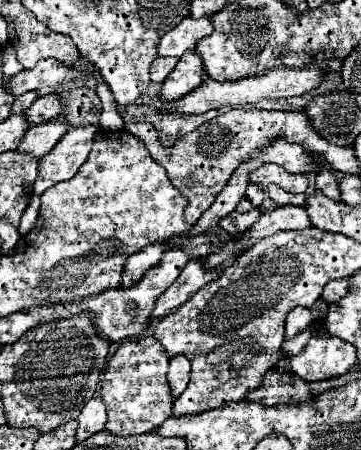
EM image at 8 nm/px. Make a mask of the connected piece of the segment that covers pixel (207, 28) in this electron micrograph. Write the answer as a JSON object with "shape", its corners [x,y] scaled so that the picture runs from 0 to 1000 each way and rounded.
{"shape":[[[515,38],[493,51],[493,60],[465,69],[443,87],[443,96],[432,104],[438,127],[504,127],[515,113],[543,109],[548,87],[560,87],[582,73],[587,73],[587,56],[582,56],[576,38],[560,38],[560,42]]]}

